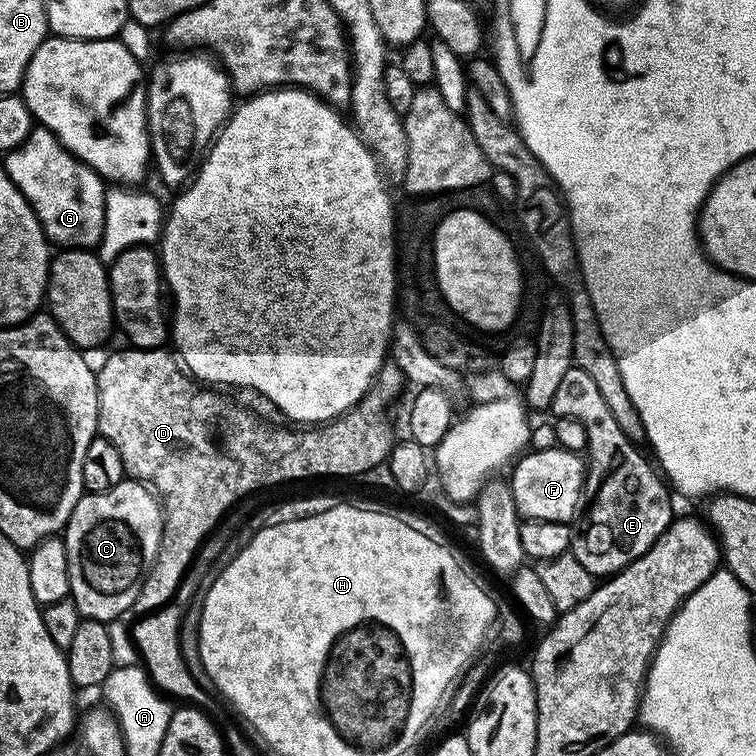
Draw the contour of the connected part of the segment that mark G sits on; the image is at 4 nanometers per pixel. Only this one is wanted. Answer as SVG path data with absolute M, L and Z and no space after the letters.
M33 127L23 144L3 157L2 166L17 190L34 210L44 235L61 249L95 249L104 229L104 193L106 184L89 164L84 164L60 145L50 129Z

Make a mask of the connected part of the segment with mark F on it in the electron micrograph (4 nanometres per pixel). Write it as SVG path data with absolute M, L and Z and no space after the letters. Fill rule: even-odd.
M559 446L552 448L540 448L537 452L528 450L515 461L511 469L512 478L510 485L517 504L519 515L525 520L546 520L548 522L562 522L572 524L577 519L578 509L582 504L584 495L584 473L586 471L586 460L581 453L571 452Z

